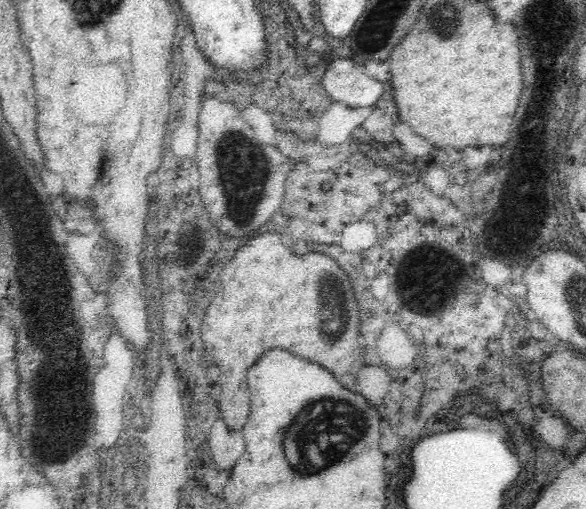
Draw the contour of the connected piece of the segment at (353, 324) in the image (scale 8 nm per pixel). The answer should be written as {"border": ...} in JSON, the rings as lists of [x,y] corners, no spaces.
{"border":[[[277,230],[254,233],[241,241],[241,246],[235,250],[231,262],[225,264],[219,276],[223,288],[221,294],[211,302],[207,316],[201,328],[203,342],[207,353],[213,356],[213,364],[220,368],[222,393],[219,400],[220,417],[231,430],[244,428],[250,415],[251,394],[247,386],[246,375],[249,368],[261,358],[261,354],[269,348],[285,348],[301,358],[321,364],[331,372],[341,384],[349,390],[354,390],[357,381],[355,377],[364,365],[364,346],[357,336],[361,332],[359,306],[355,294],[351,290],[351,282],[334,258],[315,251],[297,254],[293,247],[285,246]]]}

